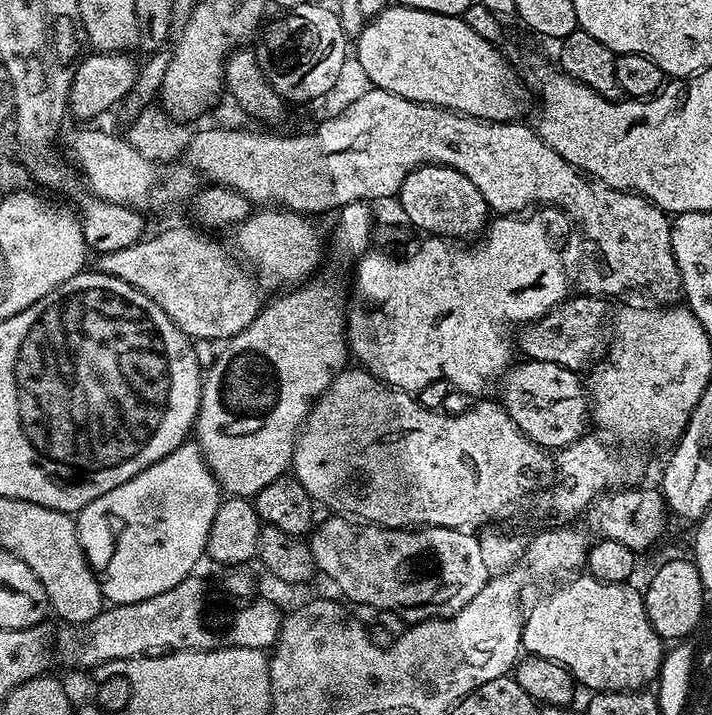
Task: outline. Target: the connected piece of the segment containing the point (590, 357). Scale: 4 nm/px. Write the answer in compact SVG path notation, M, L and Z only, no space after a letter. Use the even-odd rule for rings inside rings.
M573 295L557 308L552 308L542 319L533 320L532 323L523 325L519 329L519 351L521 348L527 359L554 362L577 374L591 369L595 365L592 363L596 359L599 361L605 355L606 345L610 340L610 332L606 327L610 320L608 304L609 301L602 296ZM604 323L606 323L605 328Z

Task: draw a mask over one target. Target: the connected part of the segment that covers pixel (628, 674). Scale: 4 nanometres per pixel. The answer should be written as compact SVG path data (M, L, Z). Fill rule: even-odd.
M576 574L571 577L572 580L569 582L569 584L564 584L561 586L561 588L556 588L553 590L552 593L549 594L549 596L544 596L541 598L540 601L537 602L536 605L532 608L532 613L529 611L527 613L526 619L524 621L524 639L522 641L522 648L525 653L527 653L528 656L537 656L538 658L546 658L550 662L558 662L564 669L566 669L571 675L572 679L576 681L577 685L583 686L584 684L588 688L592 688L591 691L593 693L598 692L639 692L641 690L647 689L649 685L653 683L659 677L660 675L660 663L664 660L664 654L666 651L666 644L665 641L661 640L659 634L654 630L654 626L650 626L650 618L646 614L646 606L644 605L644 594L643 591L638 587L635 588L635 583L632 582L625 582L623 584L615 584L614 582L602 582L598 578L594 578L593 576L587 575L587 574Z

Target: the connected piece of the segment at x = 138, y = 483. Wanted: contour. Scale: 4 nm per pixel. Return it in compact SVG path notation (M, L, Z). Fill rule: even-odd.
M185 442L166 454L166 458L154 462L154 466L130 478L130 482L114 486L110 494L102 494L102 498L94 498L94 502L87 504L75 517L76 533L105 601L112 606L142 602L154 598L154 594L174 590L178 582L193 575L197 571L196 563L205 559L210 522L214 522L221 499L220 483L204 461L200 445Z

